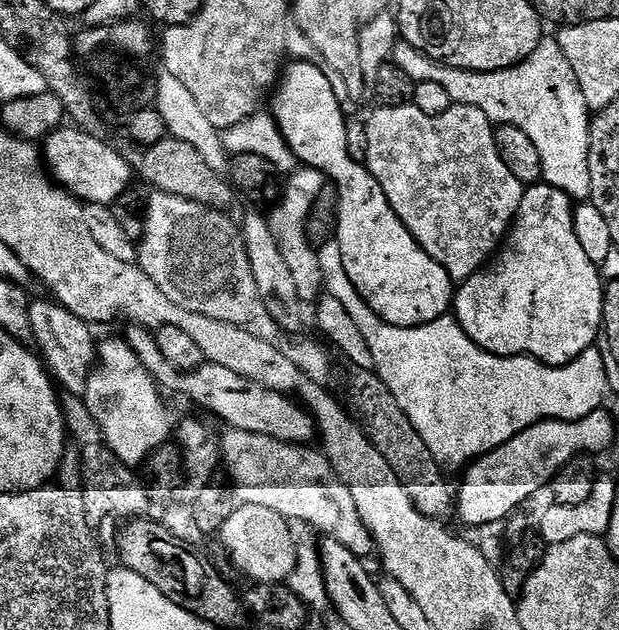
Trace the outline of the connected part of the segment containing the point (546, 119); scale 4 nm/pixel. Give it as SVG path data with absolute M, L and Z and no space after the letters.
M542 38L530 55L502 71L464 71L448 67L445 63L428 59L422 51L404 41L397 43L391 62L399 65L399 69L403 69L403 73L407 73L407 77L414 79L417 84L435 81L435 85L443 85L454 104L483 109L483 113L487 113L494 125L523 129L523 133L531 137L535 149L539 149L539 157L543 161L542 180L555 189L563 189L563 193L567 193L574 201L590 198L591 112L579 89L575 69L571 69L571 61L567 61L556 38Z

